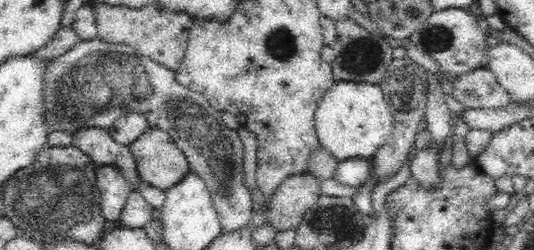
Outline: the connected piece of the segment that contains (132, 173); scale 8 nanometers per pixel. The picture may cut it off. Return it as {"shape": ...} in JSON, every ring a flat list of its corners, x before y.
{"shape":[[83,126,72,133,72,144,86,152,98,166,113,164,123,170,129,182,138,189,139,177,136,159,130,147,121,144,111,135,109,128,97,126]]}

